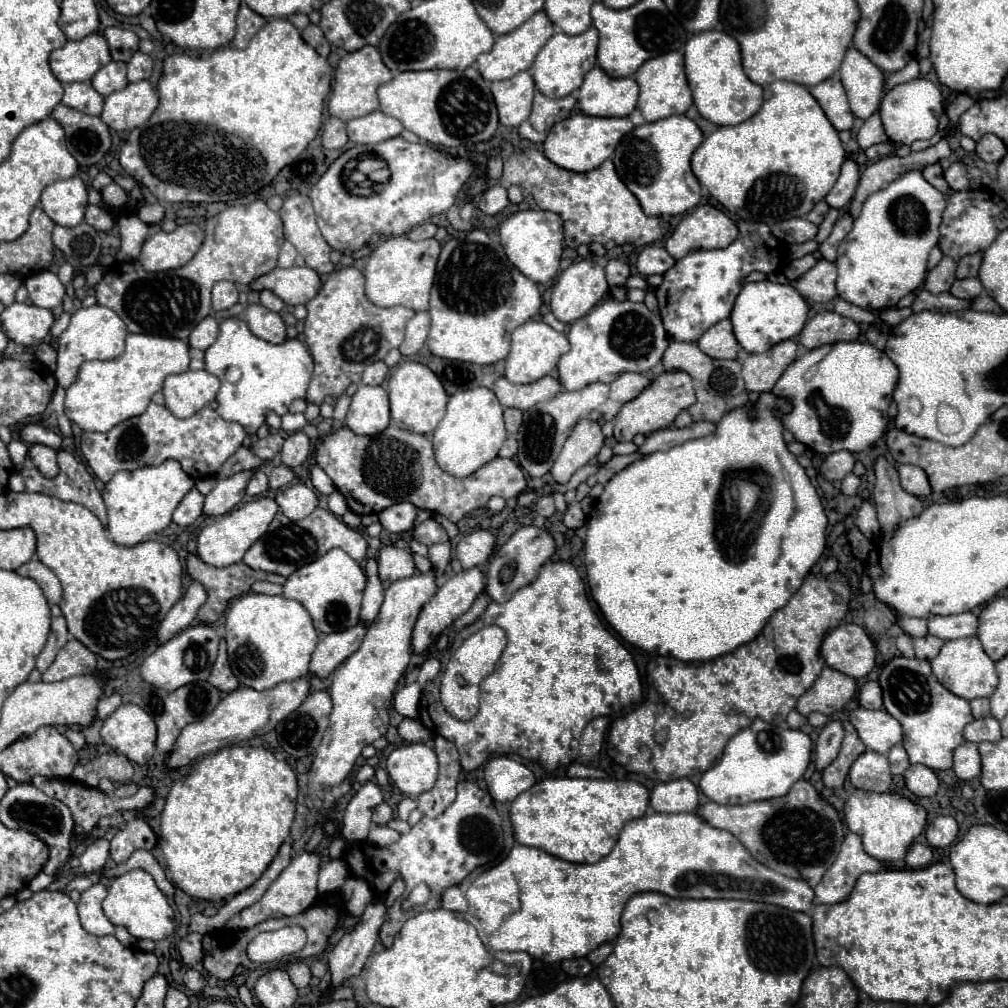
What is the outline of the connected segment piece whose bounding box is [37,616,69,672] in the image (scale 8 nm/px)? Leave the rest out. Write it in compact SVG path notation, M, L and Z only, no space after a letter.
M53 618L51 622L51 632L49 632L49 640L45 644L45 648L41 650L41 654L37 656L37 670L45 672L49 668L49 664L55 660L57 652L65 646L65 642L69 640L69 632L65 626L65 618Z

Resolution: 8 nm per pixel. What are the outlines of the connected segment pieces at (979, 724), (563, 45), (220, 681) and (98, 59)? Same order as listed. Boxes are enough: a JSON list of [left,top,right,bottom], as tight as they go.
[[963,716,1001,742],[531,26,599,98],[209,640,239,694],[49,34,111,82]]

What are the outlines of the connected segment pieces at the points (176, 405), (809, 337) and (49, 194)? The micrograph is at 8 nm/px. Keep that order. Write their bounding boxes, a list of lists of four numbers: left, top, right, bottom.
[[163,370,221,418],[799,312,859,350],[41,176,87,226]]

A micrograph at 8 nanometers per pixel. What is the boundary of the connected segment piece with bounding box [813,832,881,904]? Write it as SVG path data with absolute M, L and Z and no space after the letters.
M849 832L841 844L841 852L833 866L827 868L823 880L813 888L813 904L837 904L843 902L853 890L855 880L863 872L877 872L881 862L871 858L863 850L863 842L857 834Z

